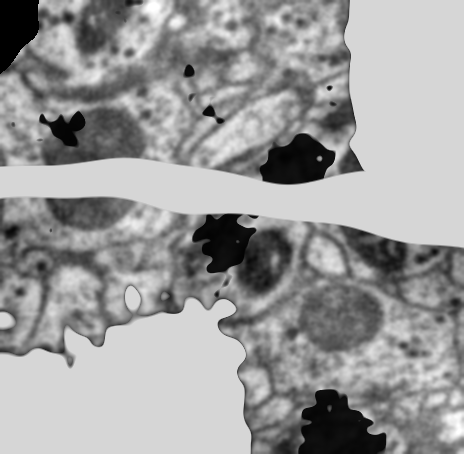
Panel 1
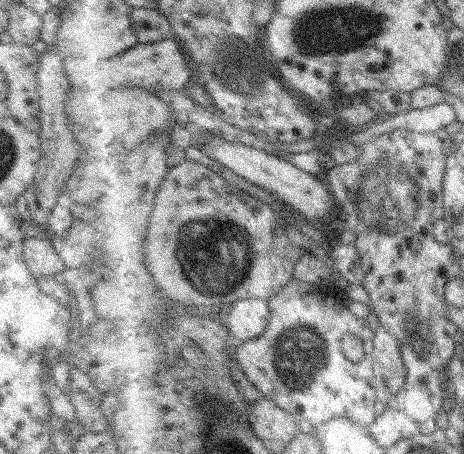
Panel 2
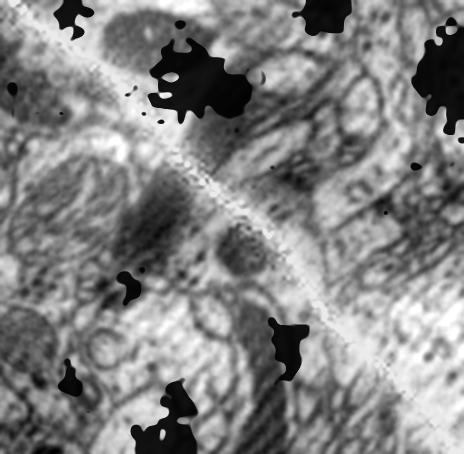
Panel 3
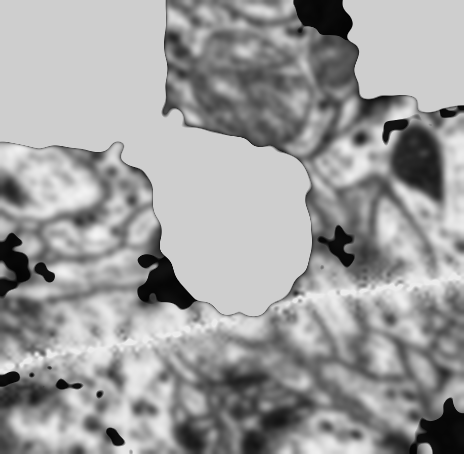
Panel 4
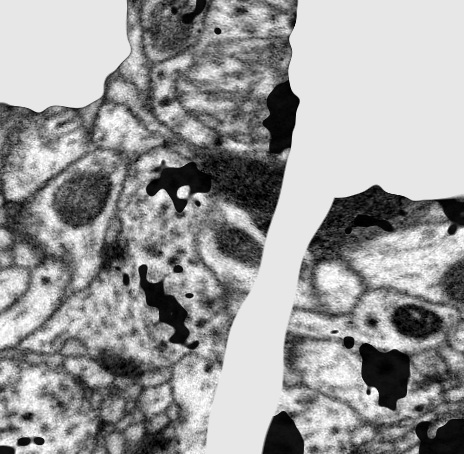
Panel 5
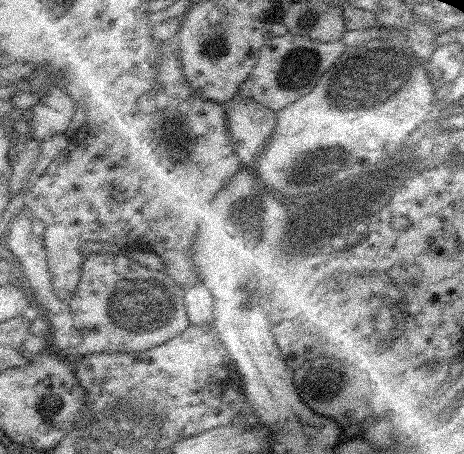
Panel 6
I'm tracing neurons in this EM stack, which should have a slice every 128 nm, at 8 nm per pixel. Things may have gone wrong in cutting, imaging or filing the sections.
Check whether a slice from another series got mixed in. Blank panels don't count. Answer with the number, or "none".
none

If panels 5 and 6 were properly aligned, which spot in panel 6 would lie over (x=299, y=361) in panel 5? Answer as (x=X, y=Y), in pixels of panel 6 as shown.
(x=188, y=114)

